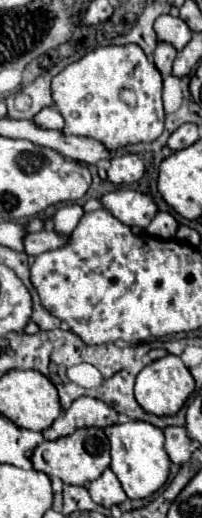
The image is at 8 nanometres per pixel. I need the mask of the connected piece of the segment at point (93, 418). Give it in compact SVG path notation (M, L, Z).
M78 398L74 404L58 416L58 420L42 432L44 440L58 440L62 436L72 434L78 428L106 428L112 426L118 420L118 414L114 408L110 408L106 402L96 398Z

